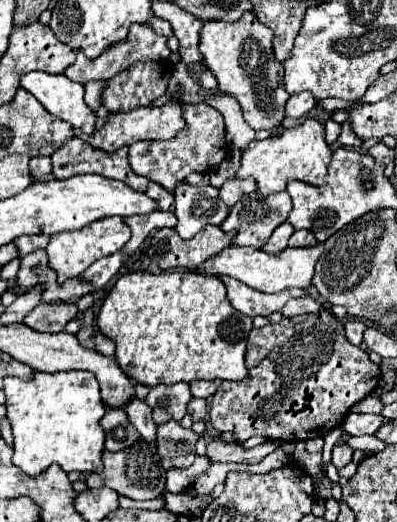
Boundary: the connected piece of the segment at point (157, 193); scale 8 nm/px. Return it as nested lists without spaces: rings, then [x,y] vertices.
[[[150,182],[150,184],[148,184],[146,194],[148,194],[152,200],[156,200],[156,202],[158,202],[160,210],[174,212],[174,208],[172,208],[172,204],[174,204],[174,194],[172,194],[172,192],[168,192],[166,188],[160,188],[160,184],[152,184],[152,182]]]

